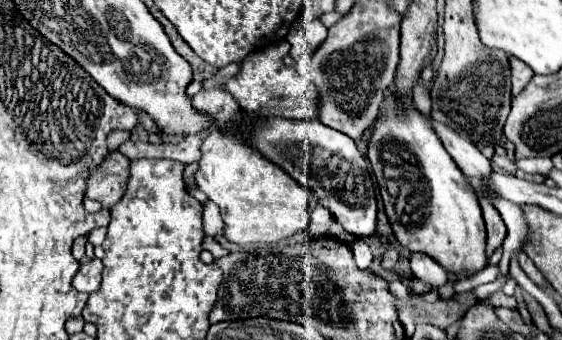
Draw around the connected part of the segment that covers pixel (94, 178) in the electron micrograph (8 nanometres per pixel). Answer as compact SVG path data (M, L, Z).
M112 151L104 163L92 171L86 197L100 201L104 209L112 209L124 195L128 185L128 169L130 161L120 151Z

